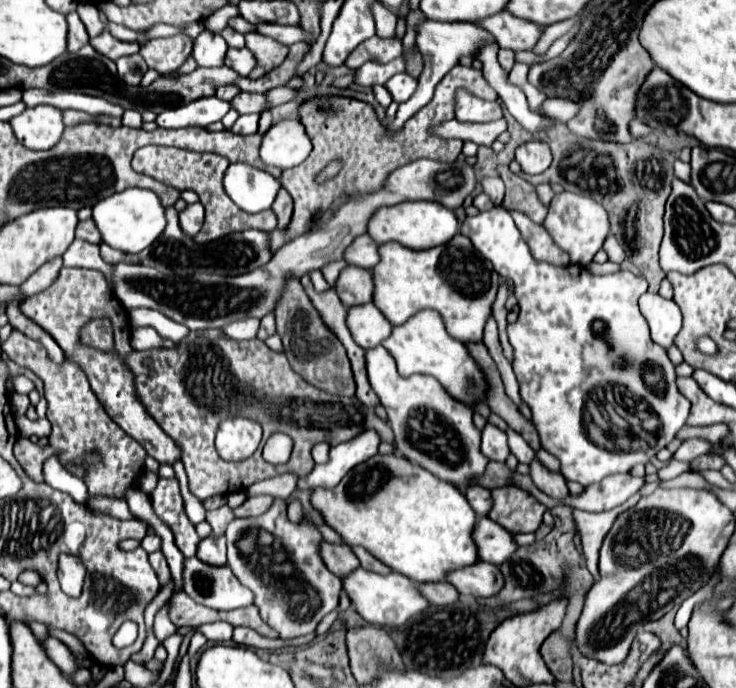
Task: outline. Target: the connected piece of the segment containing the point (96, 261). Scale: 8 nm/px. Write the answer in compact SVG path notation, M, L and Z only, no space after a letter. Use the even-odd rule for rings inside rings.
M75 239L69 249L63 253L63 265L65 267L85 267L85 269L99 269L107 280L111 289L114 288L113 265L105 263L99 255L99 245L93 245L83 239Z

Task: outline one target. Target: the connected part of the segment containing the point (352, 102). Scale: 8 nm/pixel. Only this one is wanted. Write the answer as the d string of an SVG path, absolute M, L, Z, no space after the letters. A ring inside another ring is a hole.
M455 65L437 83L435 97L419 113L415 113L403 125L403 129L399 129L395 133L389 133L389 129L385 125L381 125L375 109L369 103L363 103L357 99L333 95L331 99L317 97L317 99L309 99L309 101L301 103L297 109L297 115L299 115L299 121L307 129L307 135L313 143L313 151L301 165L297 165L289 171L283 171L283 175L279 177L281 187L287 189L289 195L293 197L295 213L293 213L289 227L283 233L279 233L279 229L271 231L271 249L277 251L285 243L289 243L293 237L299 237L301 233L309 231L315 213L319 213L321 209L325 211L333 203L333 199L337 199L341 195L351 195L351 193L371 193L371 191L379 189L383 185L385 177L401 165L407 165L421 157L453 163L459 157L463 143L455 141L455 139L435 137L431 133L431 125L439 125L445 119L447 121L453 119L453 95L455 95L455 89L459 89L459 87L469 89L470 93L482 99L499 101L495 91L487 85L487 79L483 77L481 69ZM331 161L341 161L343 163L341 171L335 177L331 177L329 181L323 181L323 183L315 181L317 175Z

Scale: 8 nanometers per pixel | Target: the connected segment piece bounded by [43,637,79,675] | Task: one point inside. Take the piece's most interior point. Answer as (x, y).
(58, 653)

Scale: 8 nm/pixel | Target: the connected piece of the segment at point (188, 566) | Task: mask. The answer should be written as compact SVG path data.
M197 557L185 559L183 563L183 591L193 601L223 611L249 607L255 601L251 589L241 585L227 565L207 565Z

